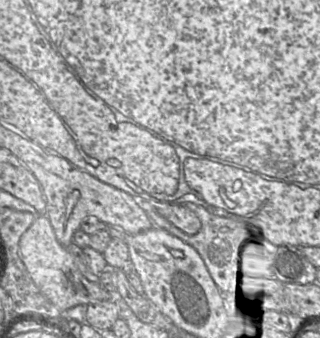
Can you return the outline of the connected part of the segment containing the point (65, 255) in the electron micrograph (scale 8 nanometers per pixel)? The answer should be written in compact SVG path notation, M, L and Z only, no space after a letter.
M45 215L37 216L32 226L21 237L19 254L37 288L61 312L66 312L77 305L99 303L113 300L115 297L99 283L92 282L83 276L73 255L57 241L51 223Z

